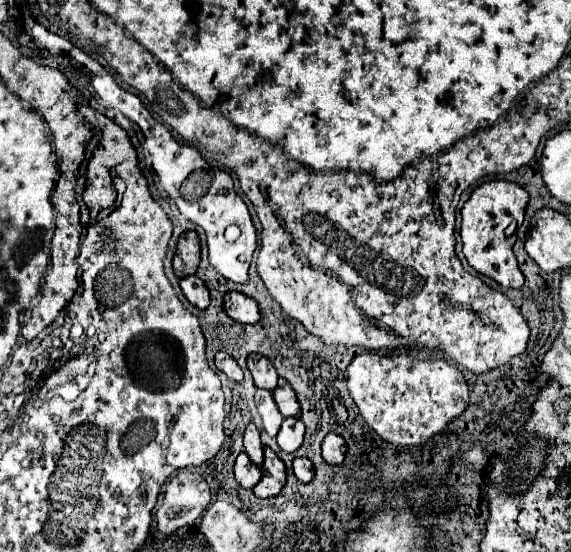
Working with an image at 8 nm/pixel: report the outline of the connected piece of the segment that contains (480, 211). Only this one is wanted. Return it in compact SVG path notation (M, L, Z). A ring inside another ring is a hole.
M490 181L474 189L466 205L462 207L462 243L464 257L474 267L474 271L494 279L498 285L506 289L520 289L524 283L524 275L518 269L516 257L512 253L514 237L506 237L506 227L516 221L518 225L524 221L524 211L528 205L528 191L512 181Z

